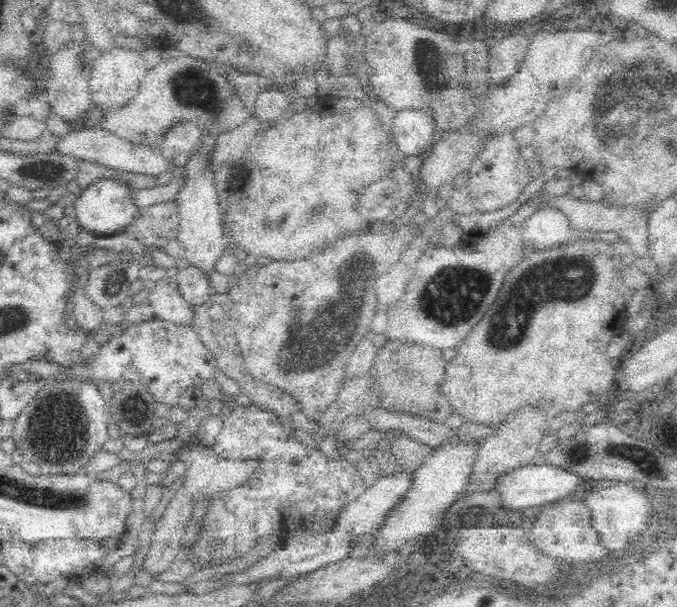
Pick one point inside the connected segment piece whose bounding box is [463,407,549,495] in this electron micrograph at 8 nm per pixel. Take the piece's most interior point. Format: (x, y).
(514, 442)

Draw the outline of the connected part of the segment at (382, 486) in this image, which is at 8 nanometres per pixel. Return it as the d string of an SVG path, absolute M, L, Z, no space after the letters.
M397 464L392 472L381 473L378 480L372 486L367 487L361 497L346 505L336 517L334 526L329 531L317 535L303 534L287 538L282 547L274 549L266 557L259 558L256 562L246 564L240 572L215 574L208 579L216 586L218 591L236 585L244 587L256 585L260 587L264 583L270 582L270 580L290 578L290 576L296 576L296 574L306 574L337 563L339 560L344 560L351 554L351 550L357 543L359 536L372 533L380 526L386 512L396 502L400 501L406 490L408 490L412 477L413 473L410 470L402 469Z

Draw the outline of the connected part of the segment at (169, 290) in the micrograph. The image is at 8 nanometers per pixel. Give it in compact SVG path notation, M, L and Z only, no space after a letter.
M174 277L154 283L148 301L154 317L162 320L188 326L194 318L195 307L182 298Z

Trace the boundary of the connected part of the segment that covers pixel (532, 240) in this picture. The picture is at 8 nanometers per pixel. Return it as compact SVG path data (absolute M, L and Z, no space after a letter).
M538 208L536 214L532 214L524 220L526 222L521 224L522 238L524 238L524 244L530 248L542 250L542 248L550 248L550 246L568 242L568 238L570 238L568 218L558 210Z

